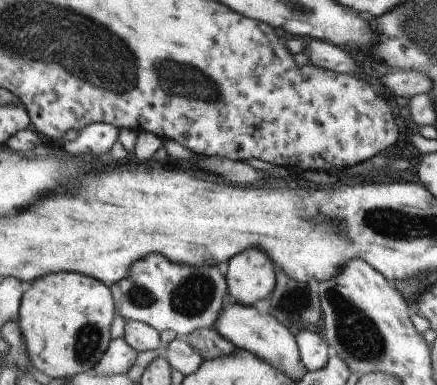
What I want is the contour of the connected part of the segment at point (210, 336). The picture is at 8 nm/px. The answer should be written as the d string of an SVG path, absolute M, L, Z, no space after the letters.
M215 328L200 329L186 336L187 342L200 352L204 360L231 355L236 347L220 336Z

